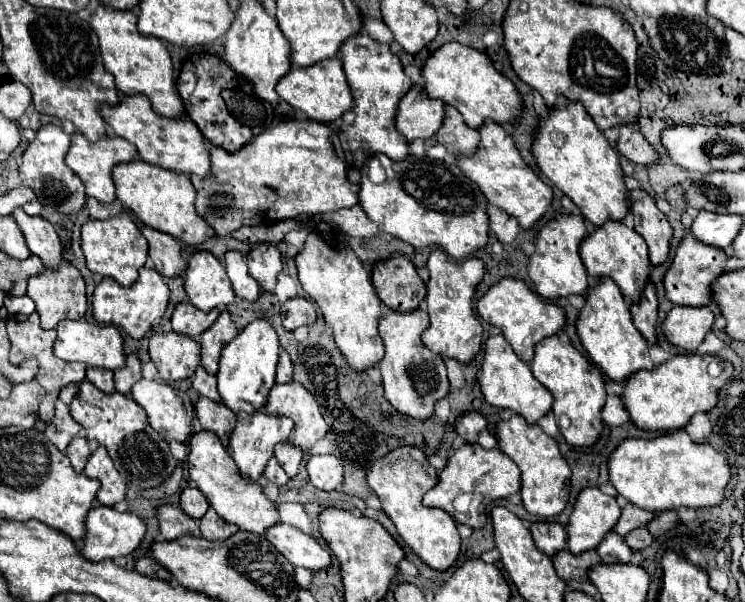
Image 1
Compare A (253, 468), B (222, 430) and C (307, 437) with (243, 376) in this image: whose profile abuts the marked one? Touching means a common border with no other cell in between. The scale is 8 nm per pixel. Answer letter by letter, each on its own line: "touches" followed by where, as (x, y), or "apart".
A: touches (248, 412)
B: touches (229, 408)
C: touches (268, 396)

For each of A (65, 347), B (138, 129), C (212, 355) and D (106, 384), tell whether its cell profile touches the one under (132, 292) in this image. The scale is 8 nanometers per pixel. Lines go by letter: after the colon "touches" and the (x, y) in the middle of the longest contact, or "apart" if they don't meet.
A: touches (107, 324)
B: apart
C: apart
D: apart

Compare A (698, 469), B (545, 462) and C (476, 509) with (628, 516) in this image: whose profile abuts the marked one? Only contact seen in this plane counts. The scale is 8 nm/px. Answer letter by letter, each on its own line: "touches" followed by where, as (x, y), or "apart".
A: touches (641, 508)
B: apart
C: apart

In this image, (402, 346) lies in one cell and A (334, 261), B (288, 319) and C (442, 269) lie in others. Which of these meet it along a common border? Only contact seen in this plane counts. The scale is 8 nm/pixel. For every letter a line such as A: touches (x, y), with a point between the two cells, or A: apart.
A: touches (381, 338)
B: apart
C: touches (423, 341)

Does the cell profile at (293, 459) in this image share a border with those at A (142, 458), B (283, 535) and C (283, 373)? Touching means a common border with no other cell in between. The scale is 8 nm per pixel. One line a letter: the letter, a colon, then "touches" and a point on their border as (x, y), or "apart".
A: apart
B: apart
C: apart

